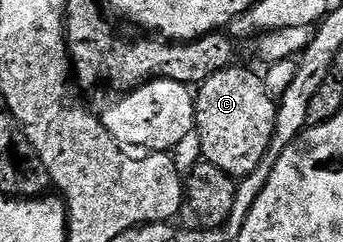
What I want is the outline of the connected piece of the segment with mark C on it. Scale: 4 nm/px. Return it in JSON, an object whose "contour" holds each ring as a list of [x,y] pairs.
{"contour":[[[241,64],[216,72],[197,87],[194,100],[194,129],[200,136],[202,158],[235,180],[246,178],[272,144],[277,111],[277,101],[269,94],[261,73],[253,74]]]}

